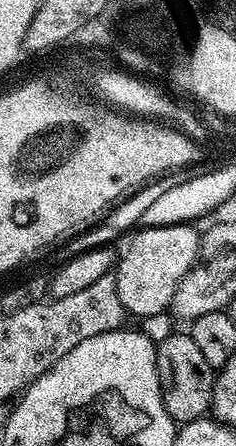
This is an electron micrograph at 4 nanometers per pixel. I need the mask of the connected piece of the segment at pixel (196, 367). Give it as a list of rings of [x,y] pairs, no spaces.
[[[190,333],[171,334],[163,339],[160,337],[155,351],[163,403],[171,419],[182,424],[204,417],[211,409],[217,372],[207,363],[205,355],[197,349],[197,344],[193,344]]]

